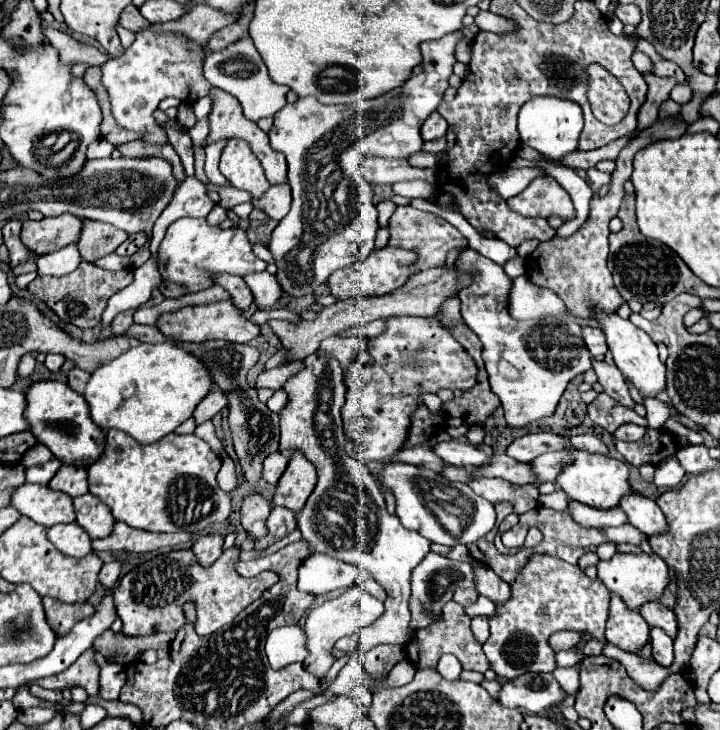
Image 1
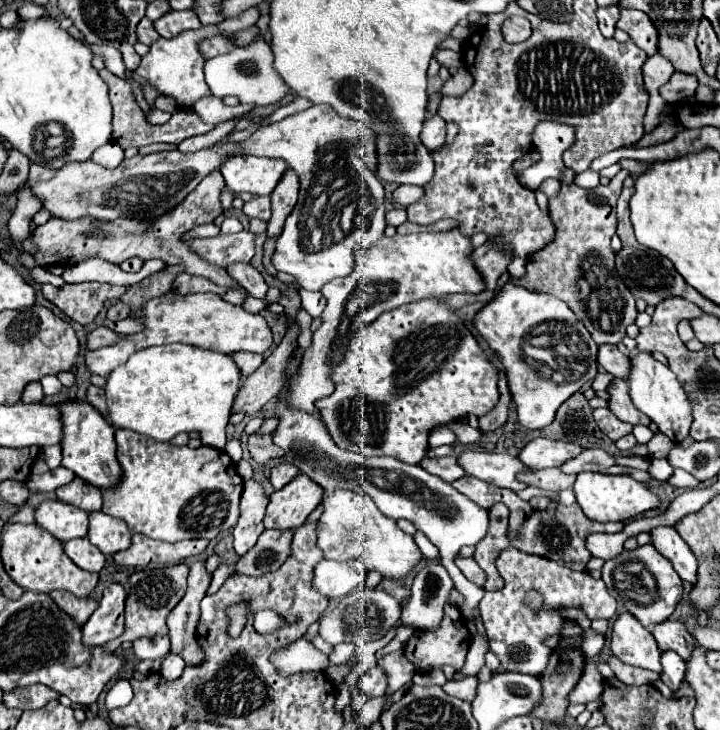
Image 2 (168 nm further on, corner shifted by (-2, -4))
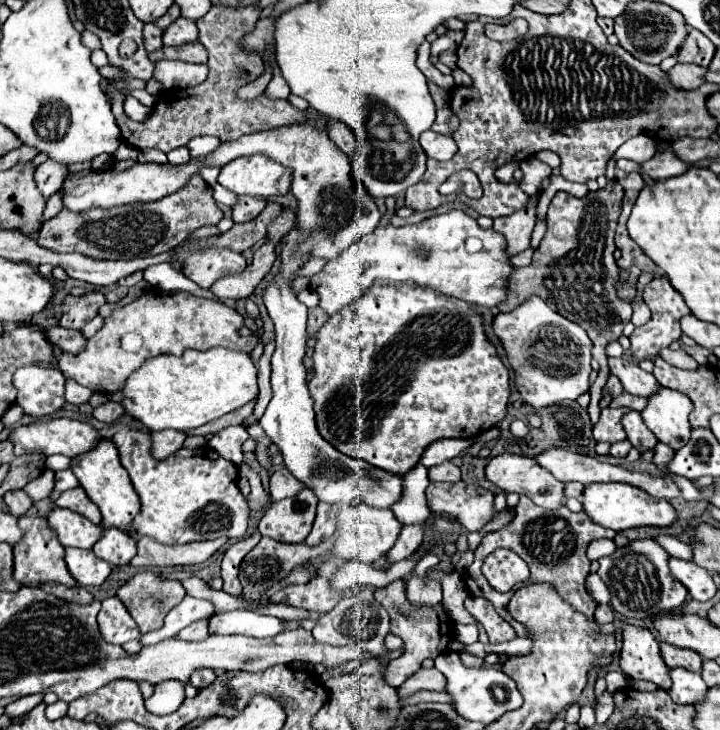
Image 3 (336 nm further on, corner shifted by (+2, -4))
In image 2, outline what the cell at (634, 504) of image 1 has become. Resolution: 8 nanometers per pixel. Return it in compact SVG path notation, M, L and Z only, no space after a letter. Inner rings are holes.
M657 527L651 531L651 543L663 557L667 557L679 577L691 585L697 583L697 559L673 527Z

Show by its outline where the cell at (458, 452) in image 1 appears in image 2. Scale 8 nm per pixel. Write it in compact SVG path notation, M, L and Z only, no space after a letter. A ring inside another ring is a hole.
M465 451L459 459L465 473L475 475L495 487L505 487L511 491L521 491L527 485L517 479L521 471L529 471L517 457L507 453L485 453L485 451Z

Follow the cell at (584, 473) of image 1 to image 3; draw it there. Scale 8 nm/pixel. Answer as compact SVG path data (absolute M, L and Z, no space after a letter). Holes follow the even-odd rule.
M589 483L585 485L583 511L601 527L609 527L613 531L623 531L629 527L643 527L643 525L667 527L675 523L677 519L677 513L669 501L655 499L653 495L647 495L647 491L639 487L631 487L629 483Z

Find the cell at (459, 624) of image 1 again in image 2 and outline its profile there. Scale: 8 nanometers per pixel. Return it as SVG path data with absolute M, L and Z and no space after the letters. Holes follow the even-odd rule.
M447 605L443 609L443 619L441 619L437 629L433 629L433 631L415 631L413 633L413 637L405 643L405 657L419 671L445 667L445 665L453 665L459 671L463 667L463 663L465 663L465 655L469 651L469 641L471 641L471 637L467 635L465 619L463 619L461 611L457 607L453 607L453 605Z

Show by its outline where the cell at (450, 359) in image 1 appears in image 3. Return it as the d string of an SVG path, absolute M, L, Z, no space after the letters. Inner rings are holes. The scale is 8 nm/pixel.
M375 283L371 287L371 291L367 291L359 301L351 303L349 307L345 307L337 315L333 315L317 333L313 369L315 369L315 375L309 381L309 391L311 391L311 397L315 401L317 429L323 435L323 439L329 441L335 449L339 449L345 455L359 457L359 459L363 459L363 461L379 467L379 469L399 473L399 475L405 475L407 471L411 471L419 463L425 447L431 445L433 441L445 439L445 437L471 439L471 437L495 427L505 417L507 399L511 393L509 371L501 363L501 359L497 357L495 347L487 341L487 337L483 333L483 321L481 321L479 313L473 309L473 305L469 305L461 299L439 295L435 291L419 289L411 283Z

